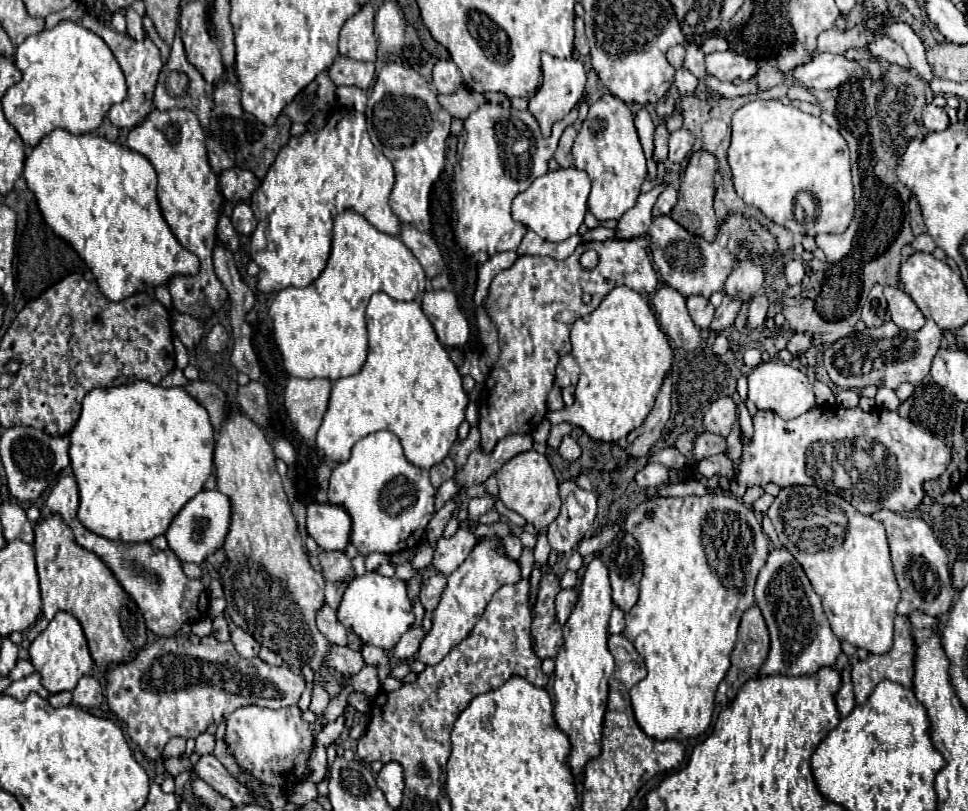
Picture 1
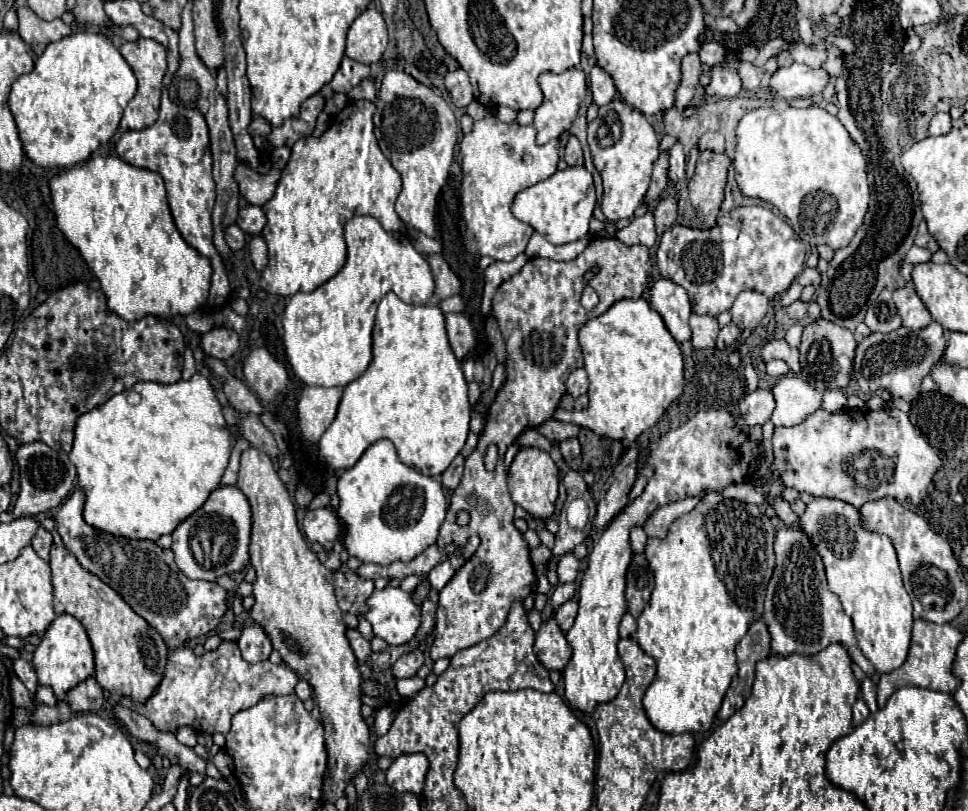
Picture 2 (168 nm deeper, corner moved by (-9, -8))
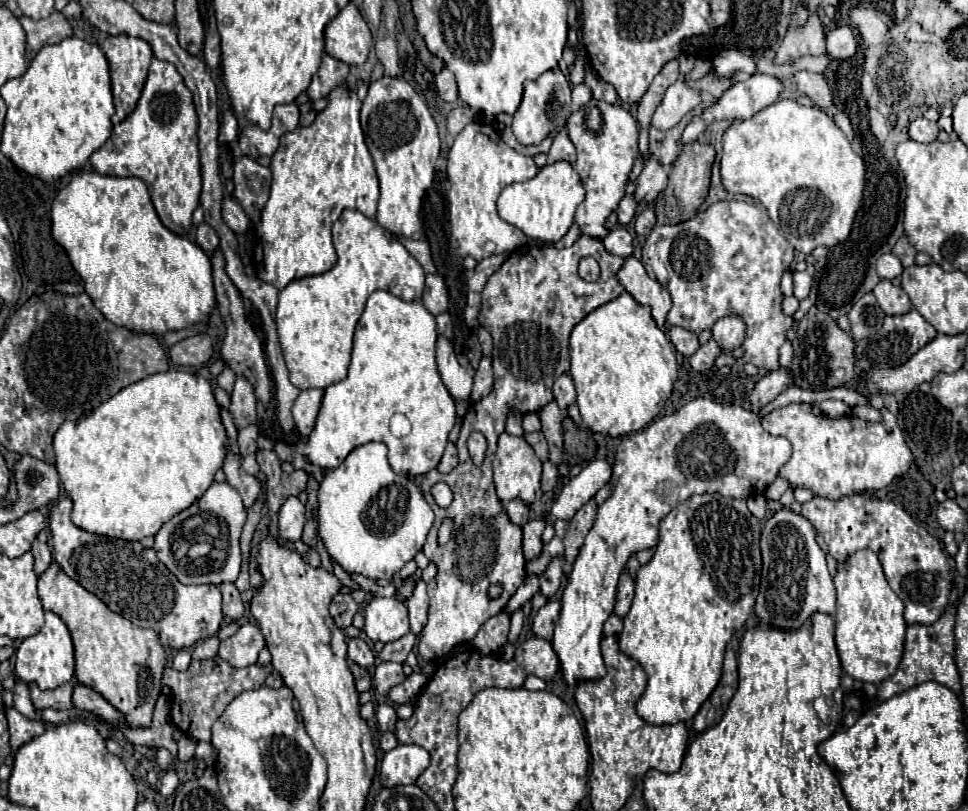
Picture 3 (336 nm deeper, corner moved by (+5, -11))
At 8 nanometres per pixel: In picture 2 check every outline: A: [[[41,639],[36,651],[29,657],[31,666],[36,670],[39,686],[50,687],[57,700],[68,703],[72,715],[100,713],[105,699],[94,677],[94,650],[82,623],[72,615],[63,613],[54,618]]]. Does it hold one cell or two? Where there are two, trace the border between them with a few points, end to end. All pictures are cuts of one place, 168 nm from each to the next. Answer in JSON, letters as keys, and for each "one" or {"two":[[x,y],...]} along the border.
{"A":{"two":[[93,676],[88,676],[78,682],[63,699]]}}

